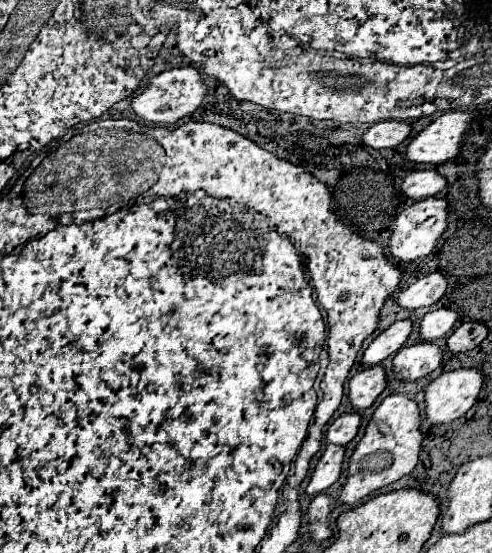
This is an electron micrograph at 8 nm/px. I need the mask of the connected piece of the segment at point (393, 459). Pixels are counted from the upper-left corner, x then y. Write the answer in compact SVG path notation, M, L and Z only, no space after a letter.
M394 394L382 400L382 404L376 408L366 434L358 442L348 468L348 480L342 488L340 502L342 504L360 504L366 496L378 492L382 486L388 486L402 476L410 474L414 466L418 464L420 446L422 446L424 434L420 432L420 410L414 400L402 394Z

